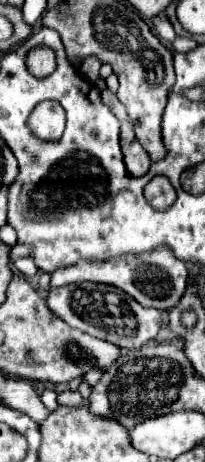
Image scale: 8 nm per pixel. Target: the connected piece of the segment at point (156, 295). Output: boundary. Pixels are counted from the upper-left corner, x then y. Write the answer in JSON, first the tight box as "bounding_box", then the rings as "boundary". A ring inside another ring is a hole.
{"bounding_box":[50,247,188,309],"boundary":[[[158,247],[142,255],[122,255],[118,259],[108,259],[108,261],[80,261],[74,267],[54,271],[50,285],[60,287],[70,283],[82,283],[82,281],[114,285],[124,293],[132,295],[144,307],[168,309],[168,307],[176,307],[178,301],[182,299],[186,291],[186,279],[188,279],[186,265],[180,259],[176,259],[172,251],[168,251],[168,247]]]}

